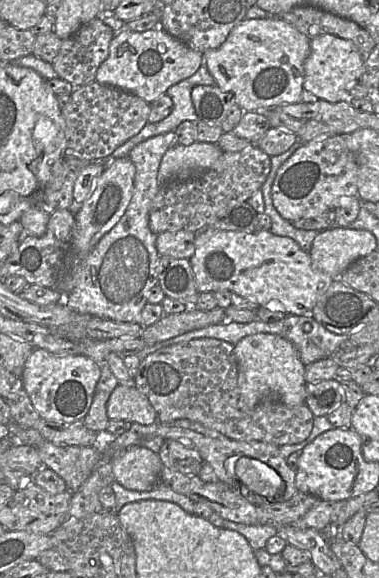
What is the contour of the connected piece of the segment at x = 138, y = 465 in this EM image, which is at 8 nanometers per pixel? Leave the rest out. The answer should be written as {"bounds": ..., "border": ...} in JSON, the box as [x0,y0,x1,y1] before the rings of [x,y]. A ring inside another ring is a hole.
{"bounds":[111,446,163,491],"border":[[[130,446],[111,455],[115,481],[134,491],[150,491],[159,484],[163,467],[158,454],[146,447]]]}

